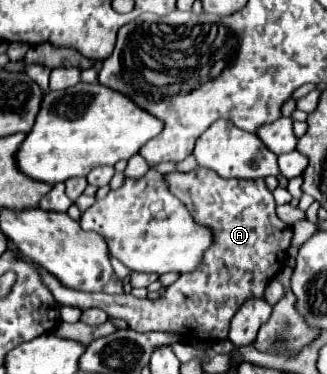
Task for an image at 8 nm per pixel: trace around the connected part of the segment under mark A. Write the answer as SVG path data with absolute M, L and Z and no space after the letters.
M205 167L189 173L173 171L165 175L165 179L171 193L185 203L195 221L213 229L215 243L207 249L199 269L193 273L183 273L157 301L137 299L133 295L85 293L69 289L61 285L61 281L55 281L55 277L43 271L39 265L33 267L41 273L41 279L45 285L49 285L53 297L57 297L61 305L79 309L99 307L109 317L125 319L129 327L139 333L175 331L183 337L199 341L227 339L229 323L237 309L251 297L263 297L265 287L283 267L285 251L291 245L293 231L275 215L275 199L273 193L265 187L263 179L223 179Z

